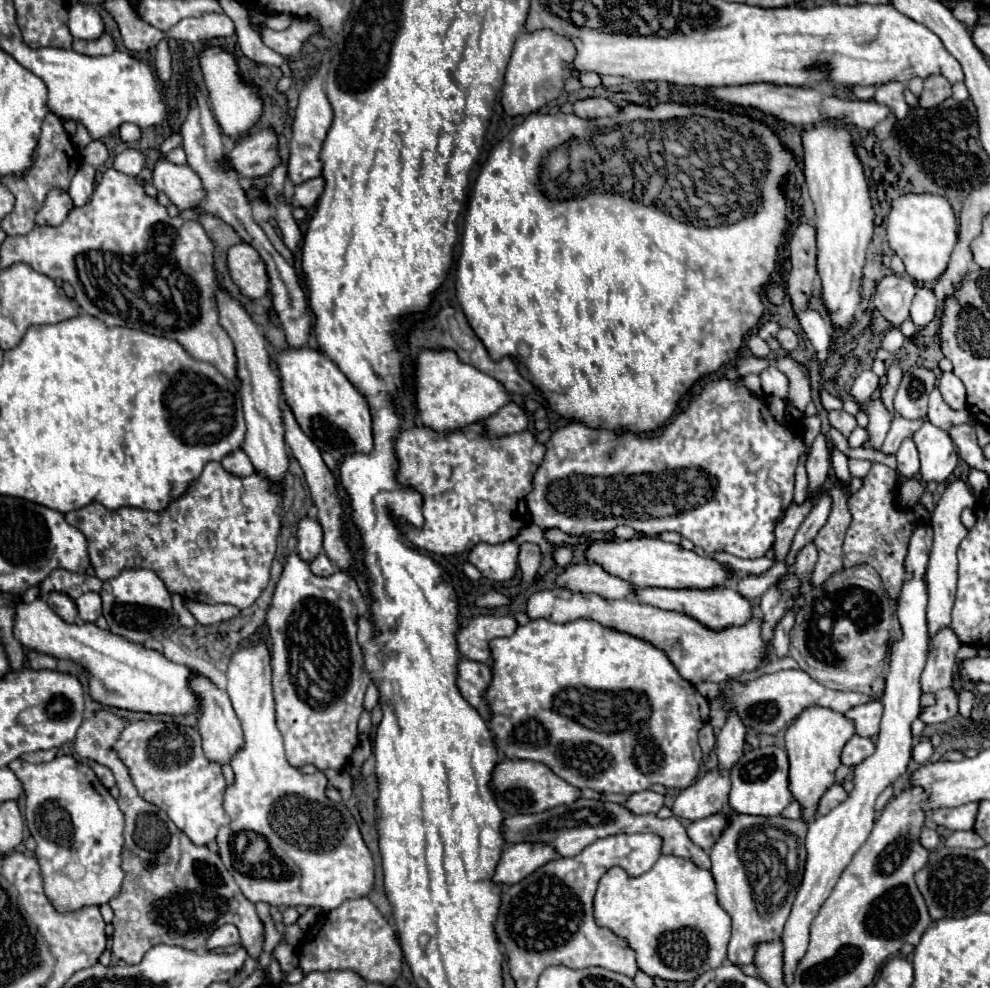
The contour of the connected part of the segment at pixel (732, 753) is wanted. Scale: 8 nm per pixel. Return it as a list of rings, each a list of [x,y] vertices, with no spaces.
[[[730,714],[726,720],[726,726],[722,728],[722,732],[718,734],[718,740],[716,740],[718,768],[730,770],[742,758],[744,736],[746,736],[744,724],[740,722],[740,718],[736,718],[736,714]]]

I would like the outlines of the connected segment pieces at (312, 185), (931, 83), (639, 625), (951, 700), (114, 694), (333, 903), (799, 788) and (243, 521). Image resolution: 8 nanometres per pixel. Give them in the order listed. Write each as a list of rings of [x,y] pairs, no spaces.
[[[322,176],[298,184],[298,186],[294,188],[292,204],[294,204],[294,206],[312,208],[312,206],[318,202],[318,196],[322,194],[322,188],[324,188],[324,180],[322,180]]]
[[[930,76],[924,80],[924,90],[920,94],[922,108],[934,108],[952,96],[952,84],[944,76]]]
[[[564,588],[532,594],[526,604],[526,614],[532,620],[544,618],[556,624],[568,624],[586,618],[602,624],[604,628],[614,628],[618,632],[638,636],[640,640],[646,640],[658,650],[666,652],[678,674],[692,684],[704,680],[726,682],[730,678],[738,678],[744,672],[754,672],[768,662],[768,656],[772,652],[772,644],[766,644],[766,640],[762,640],[762,618],[756,614],[750,618],[750,624],[742,624],[742,628],[722,628],[722,632],[710,632],[710,628],[698,624],[698,620],[682,612],[660,610],[640,604],[632,598],[608,600],[598,594],[574,594]]]
[[[952,686],[938,691],[935,693],[935,697],[936,704],[920,710],[918,718],[924,724],[938,724],[938,722],[950,720],[958,714],[958,696]]]
[[[44,600],[18,604],[13,635],[26,648],[34,648],[56,658],[72,658],[88,668],[90,696],[104,706],[148,714],[188,714],[198,706],[194,694],[188,688],[188,676],[192,672],[188,666],[174,664],[160,652],[146,650],[122,636],[100,630],[96,624],[66,624]]]
[[[244,644],[230,660],[230,666],[228,666],[228,696],[232,700],[232,706],[236,710],[236,716],[238,720],[242,722],[242,730],[244,730],[244,746],[234,754],[234,760],[230,760],[230,766],[234,770],[234,784],[226,786],[226,792],[224,792],[224,810],[226,814],[230,816],[230,824],[228,826],[222,826],[218,830],[218,836],[216,836],[216,844],[218,844],[218,854],[222,858],[222,862],[226,864],[226,870],[234,876],[236,884],[240,886],[242,894],[250,900],[250,902],[266,902],[270,906],[318,906],[322,908],[324,912],[330,912],[334,908],[338,908],[344,900],[350,900],[350,898],[360,898],[360,896],[366,896],[370,890],[372,890],[372,884],[374,884],[374,862],[372,862],[372,854],[370,850],[366,848],[362,836],[360,836],[360,830],[352,818],[352,814],[348,812],[348,808],[342,804],[342,802],[332,802],[324,796],[324,788],[328,784],[326,776],[322,772],[316,772],[314,776],[308,776],[308,774],[302,774],[298,772],[296,768],[292,768],[286,758],[284,758],[284,744],[282,744],[282,734],[280,730],[276,728],[276,720],[274,720],[274,698],[272,698],[272,684],[270,684],[270,652],[266,648],[266,644]]]
[[[808,708],[804,710],[786,730],[786,752],[790,760],[790,794],[798,804],[802,804],[802,820],[810,824],[816,820],[818,800],[836,782],[834,772],[838,770],[840,754],[846,742],[854,736],[854,724],[842,714],[828,708]]]
[[[208,462],[202,474],[188,484],[186,492],[172,500],[162,512],[140,508],[108,510],[98,502],[90,502],[84,508],[70,510],[66,522],[86,536],[90,564],[100,580],[110,580],[124,568],[150,568],[166,580],[170,594],[180,594],[184,600],[204,604],[232,604],[244,610],[252,606],[268,586],[280,530],[278,510],[282,508],[282,498],[284,494],[274,490],[274,482],[266,480],[260,472],[240,478],[226,472],[220,462]]]

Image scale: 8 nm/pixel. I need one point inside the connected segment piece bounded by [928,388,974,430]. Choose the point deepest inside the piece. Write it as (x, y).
(940, 414)

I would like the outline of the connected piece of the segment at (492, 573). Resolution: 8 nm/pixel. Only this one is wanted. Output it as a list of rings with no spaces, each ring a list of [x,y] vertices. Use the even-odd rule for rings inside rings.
[[[512,540],[502,544],[476,544],[468,552],[468,562],[488,580],[510,580],[518,566],[518,544]]]

